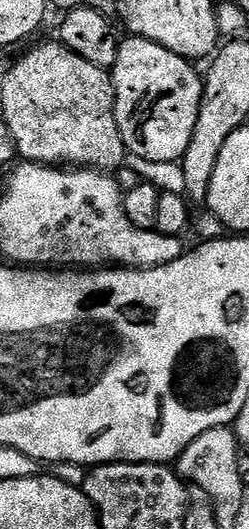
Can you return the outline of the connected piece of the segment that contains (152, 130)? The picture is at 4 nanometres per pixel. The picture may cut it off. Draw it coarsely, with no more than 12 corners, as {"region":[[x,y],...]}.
{"region":[[148,39],[110,68],[128,152],[182,160],[203,82]]}

